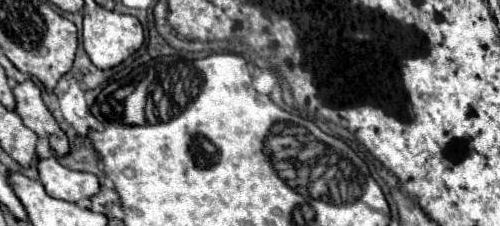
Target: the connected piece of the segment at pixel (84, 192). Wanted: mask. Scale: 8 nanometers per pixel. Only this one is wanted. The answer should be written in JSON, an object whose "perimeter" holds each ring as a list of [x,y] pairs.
{"perimeter":[[[56,157],[40,159],[36,167],[38,167],[40,183],[44,185],[44,191],[54,199],[64,199],[64,201],[76,203],[80,199],[88,199],[88,197],[96,195],[100,189],[96,175],[62,167],[56,161]]]}

